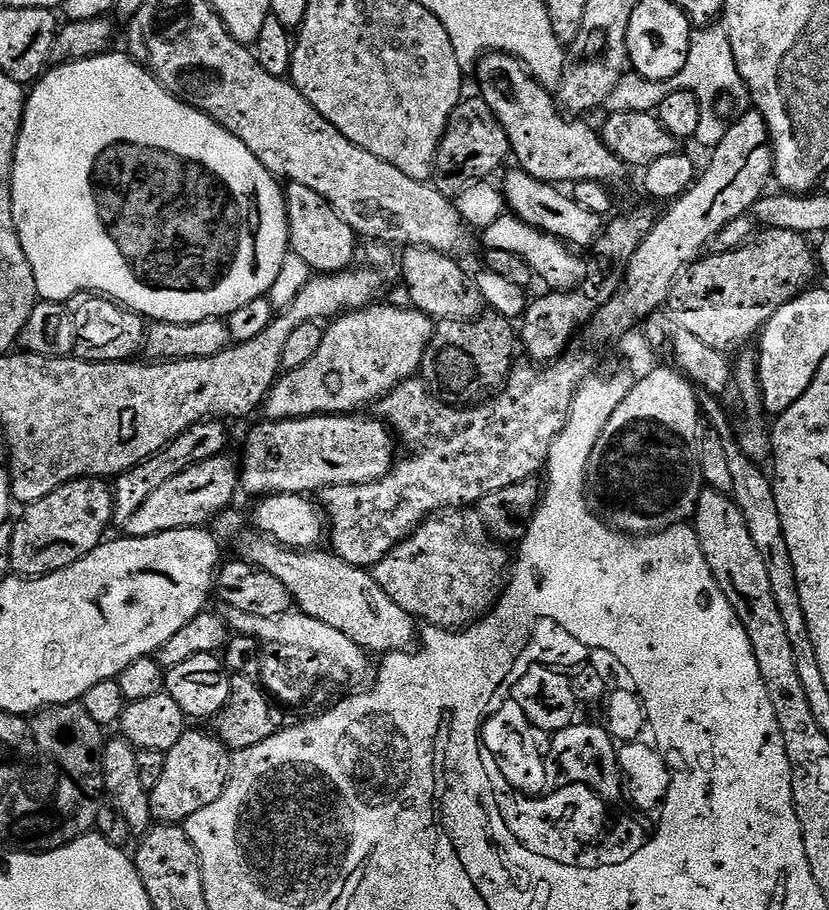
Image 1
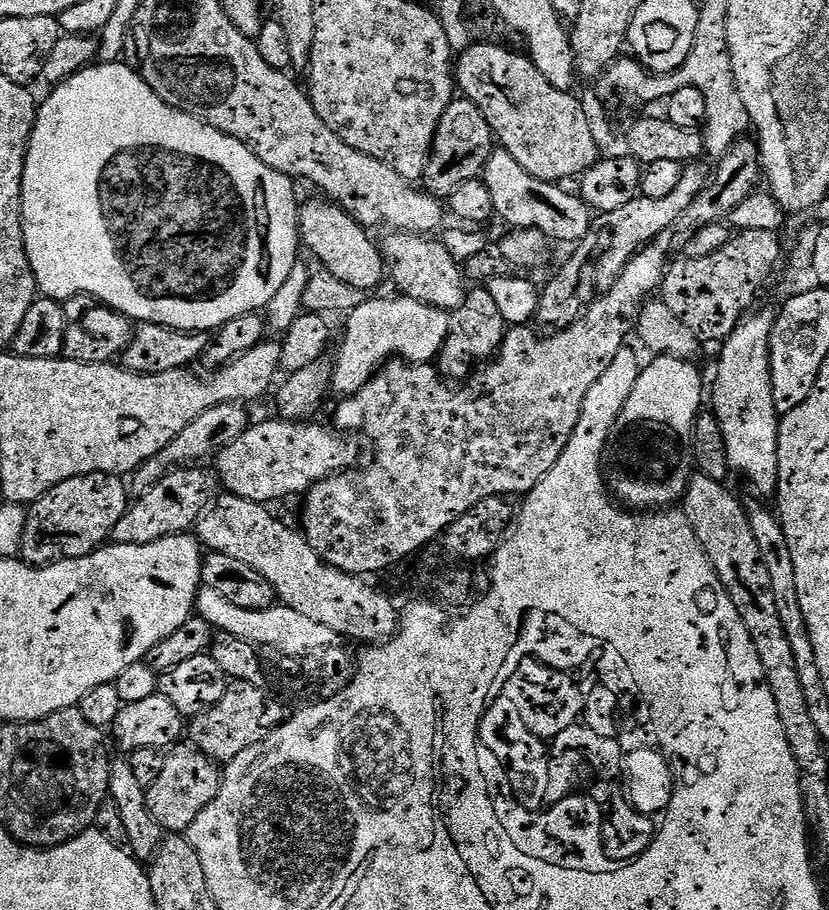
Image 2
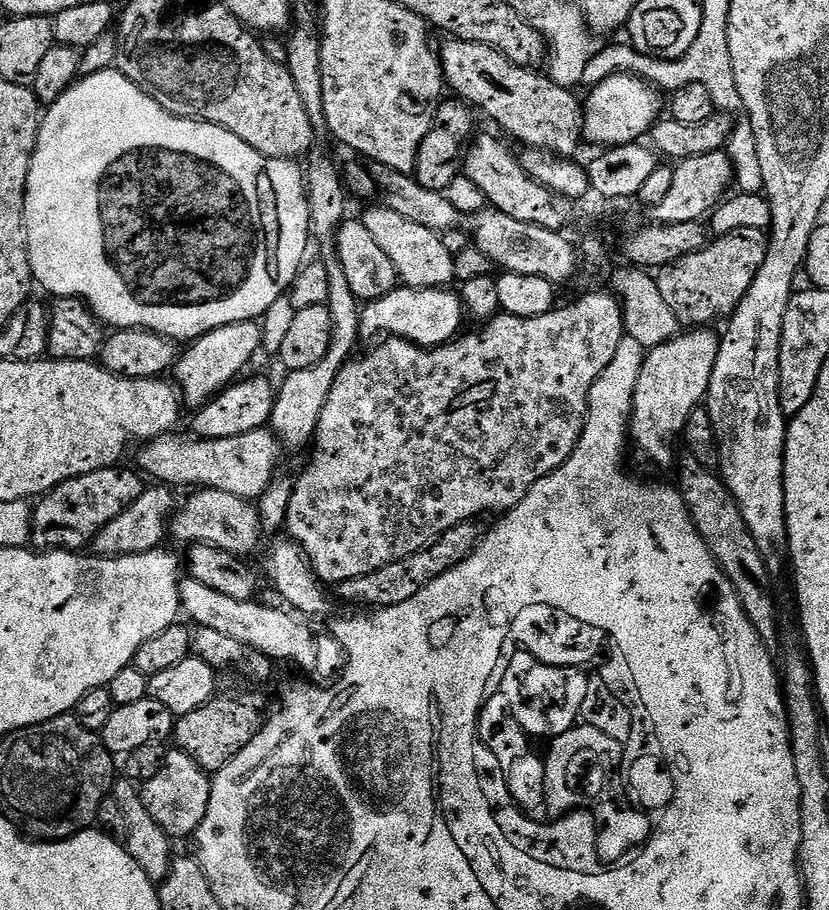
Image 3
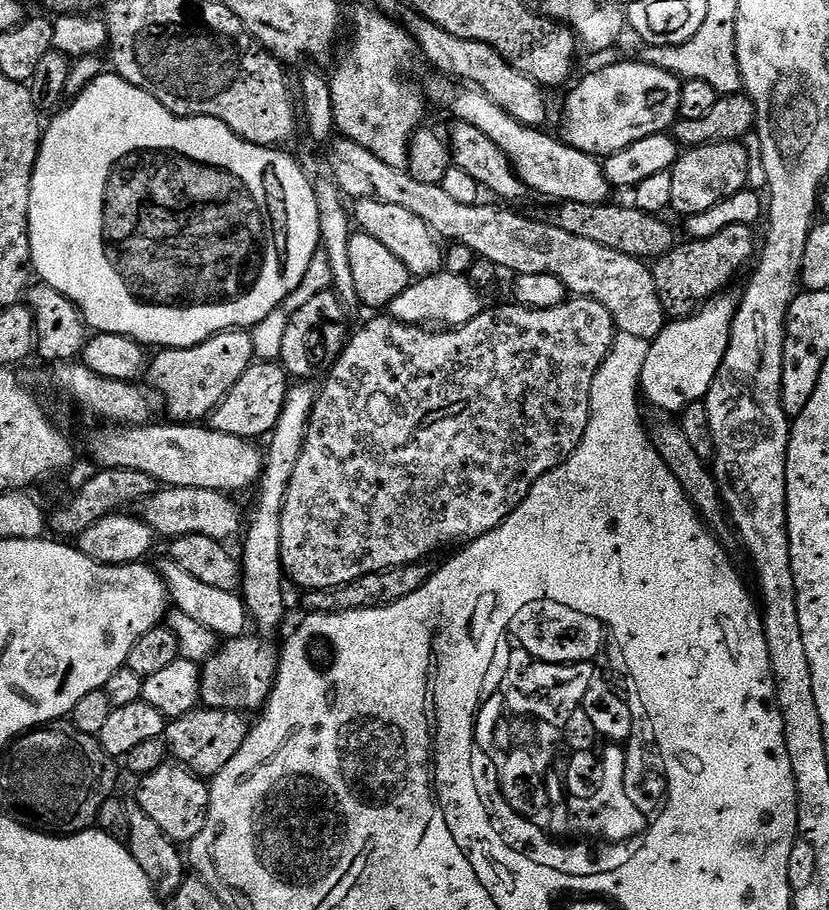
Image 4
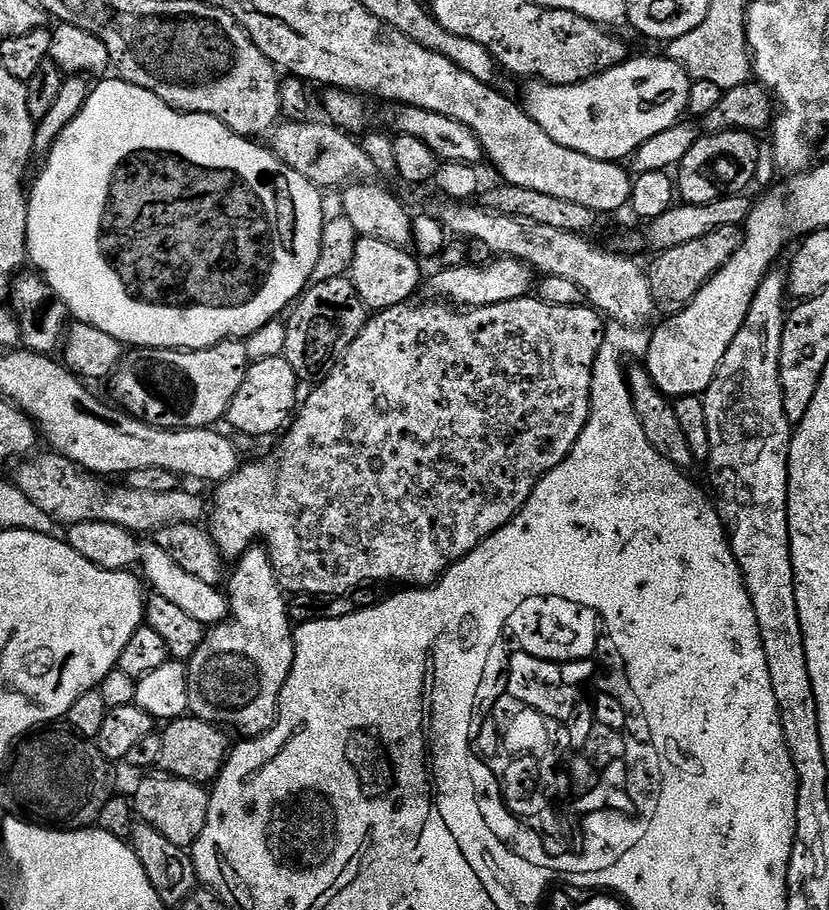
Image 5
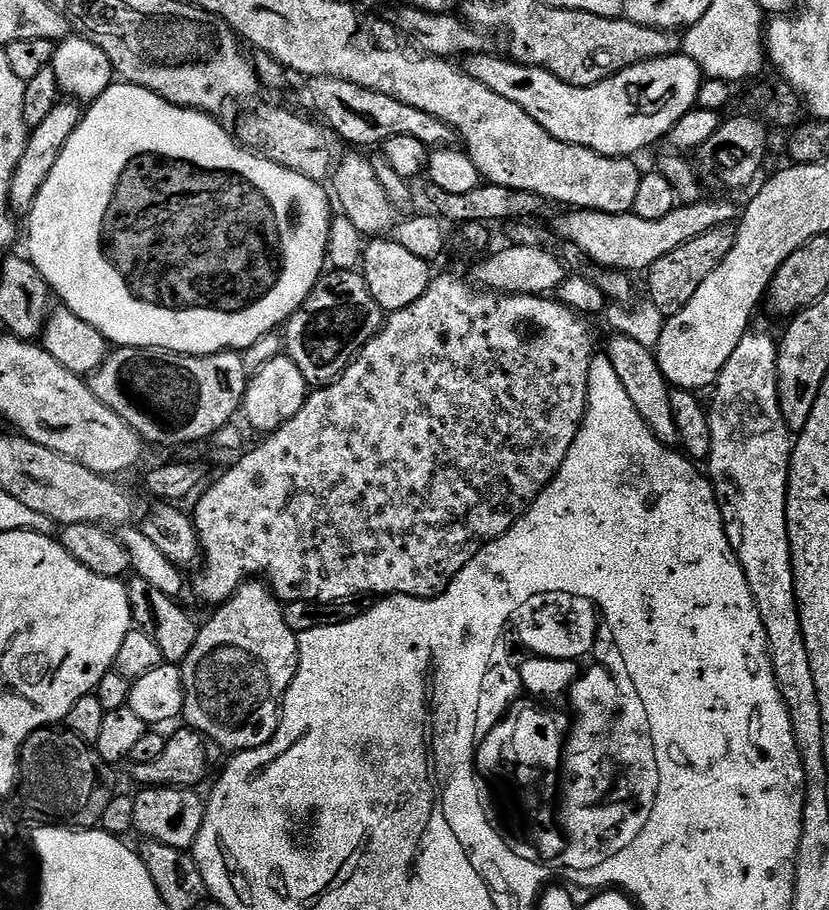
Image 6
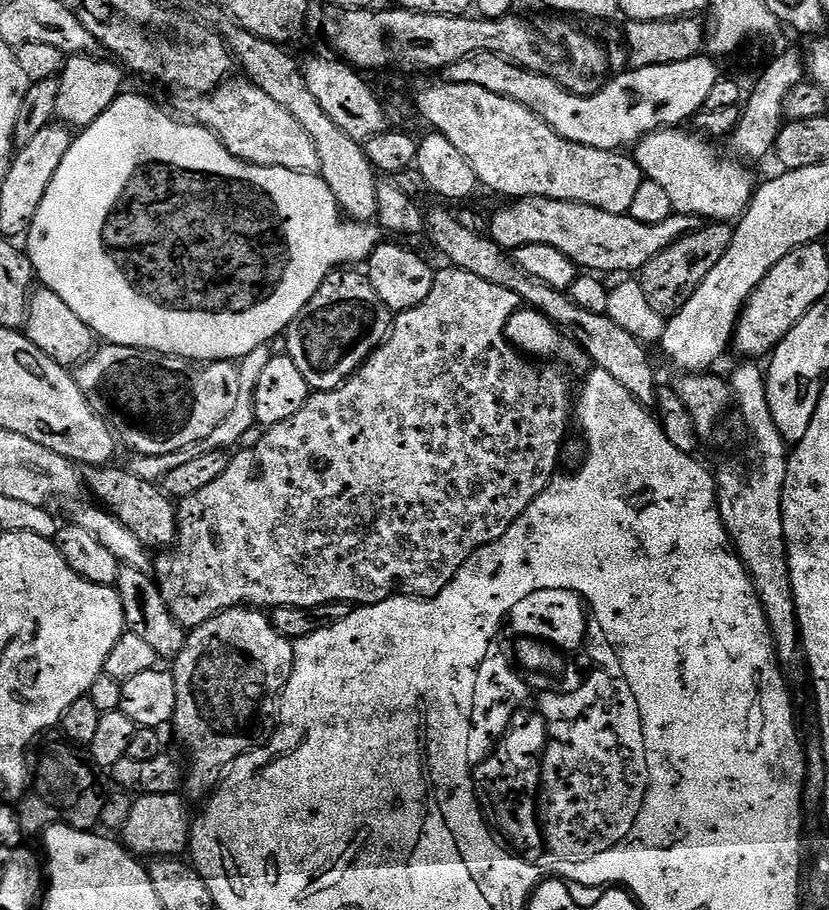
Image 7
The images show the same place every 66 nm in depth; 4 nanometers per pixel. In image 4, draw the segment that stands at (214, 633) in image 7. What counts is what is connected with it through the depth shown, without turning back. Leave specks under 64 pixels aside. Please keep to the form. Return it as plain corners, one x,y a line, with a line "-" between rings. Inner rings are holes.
296,382
288,389
286,406
282,406
282,414
278,418
274,430
270,433
270,439
267,441
267,443
269,442
268,452
266,448
264,470
261,472
258,481
260,493
256,496
256,509
253,510
252,520
250,516
250,523
242,536
244,556
239,557
242,569
242,599
244,607
248,609
249,617
255,623
257,620
264,628
276,628
284,620
284,584
286,585
286,577
284,575
284,563
282,562
282,546
280,545
282,542
282,510
286,506
286,498
290,490
290,478
294,478
294,466
298,466
298,454
302,454
302,446
306,442
306,434
308,433
310,414
314,410
314,402
318,395
317,389
315,387
312,389
308,384
311,383
-
245,634
223,641
215,653
202,664
200,669
200,704
206,708
217,708
227,712
242,712
252,714
252,711
263,709
268,702
268,696
276,684
278,669
278,652
264,640
259,640
253,634

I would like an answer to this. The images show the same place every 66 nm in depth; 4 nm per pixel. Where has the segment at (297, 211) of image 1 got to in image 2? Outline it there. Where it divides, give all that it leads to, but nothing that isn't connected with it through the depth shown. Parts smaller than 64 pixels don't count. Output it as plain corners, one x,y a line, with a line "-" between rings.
327,199
303,201
300,204
300,239
320,259
320,268
332,275
333,280
350,287
360,294
368,294
371,288
386,280
384,253
371,240
369,229
349,216
339,204

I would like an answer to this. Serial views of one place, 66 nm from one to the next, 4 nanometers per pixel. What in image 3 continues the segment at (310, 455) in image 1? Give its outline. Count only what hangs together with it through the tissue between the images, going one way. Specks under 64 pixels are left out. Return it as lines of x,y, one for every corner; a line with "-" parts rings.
267,427
254,430
250,434
217,440
201,440
191,435
188,435
189,437
176,435
160,436
157,440
148,441
139,449
138,468
145,477
153,476
156,479
153,481
164,486
196,484
192,486
197,489
226,490
226,494
255,501
278,474
279,468
276,467
280,464
282,445

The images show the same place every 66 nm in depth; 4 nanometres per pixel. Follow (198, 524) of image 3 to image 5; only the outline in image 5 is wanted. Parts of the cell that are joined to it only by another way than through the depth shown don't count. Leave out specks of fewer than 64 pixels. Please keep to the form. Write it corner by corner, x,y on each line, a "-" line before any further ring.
51,450
45,451
45,456
41,454
33,455
31,458
25,459
19,465
20,468
14,477
14,483
18,490
22,490
22,494
26,494
26,498
30,498
30,502
34,502
34,506
38,506
38,510
46,510
46,514
52,517
52,523
56,526
67,526
69,524
77,524
78,522
90,522
97,520
98,522
114,522
114,526
122,526
127,532
135,532
143,534
155,534
161,532
166,526
174,526
175,524
200,524
203,516
206,516
206,500
200,496
195,496
192,492
183,492
177,490
170,494
146,494
146,490
134,490
127,486
115,488
115,483
105,482
103,479
97,478
95,475
89,474
58,452

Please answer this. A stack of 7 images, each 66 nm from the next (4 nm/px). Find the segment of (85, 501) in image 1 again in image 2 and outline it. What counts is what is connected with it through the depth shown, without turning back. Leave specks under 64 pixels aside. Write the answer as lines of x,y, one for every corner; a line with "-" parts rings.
99,472
98,474
82,474
78,478
66,478
54,490
42,494
40,500
35,500
27,509
26,530
22,530
22,546
19,559
25,564
57,564
60,560
73,560
88,556
96,551
98,541
96,532
111,533
114,526
118,526
118,518
126,514
130,503
130,488
124,484
115,472

